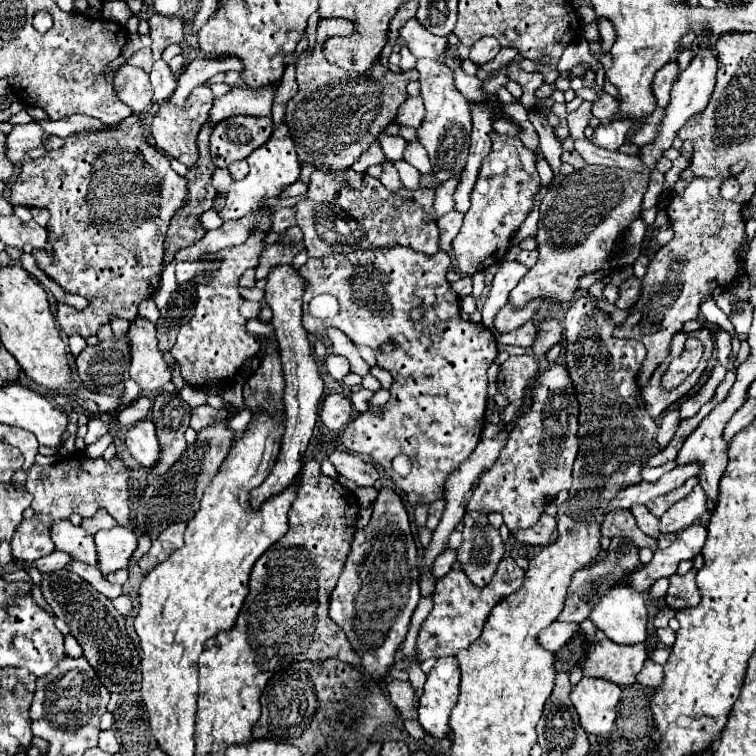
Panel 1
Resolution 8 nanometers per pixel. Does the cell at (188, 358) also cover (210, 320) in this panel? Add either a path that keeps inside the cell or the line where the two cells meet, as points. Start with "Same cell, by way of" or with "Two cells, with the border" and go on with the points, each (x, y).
Same cell, by way of (189, 351)

